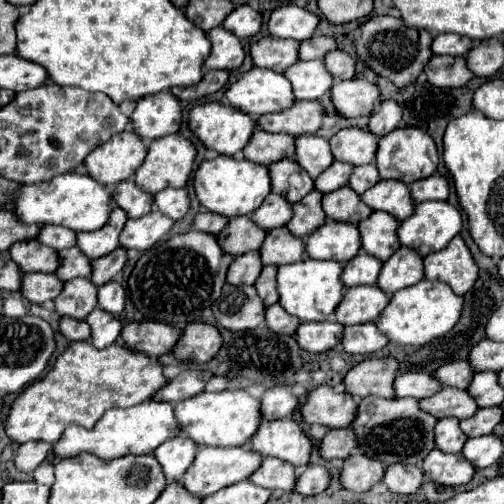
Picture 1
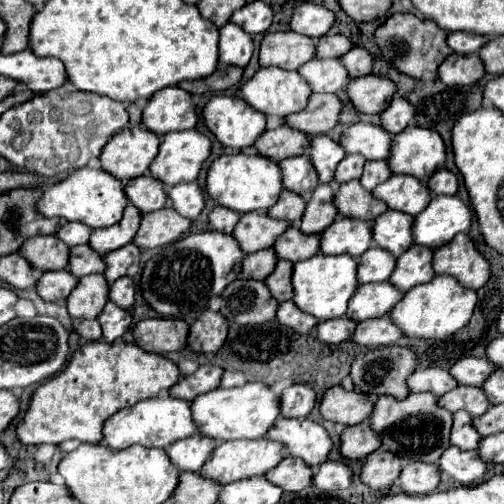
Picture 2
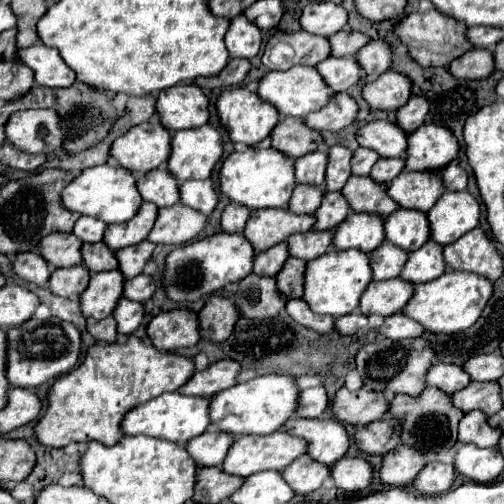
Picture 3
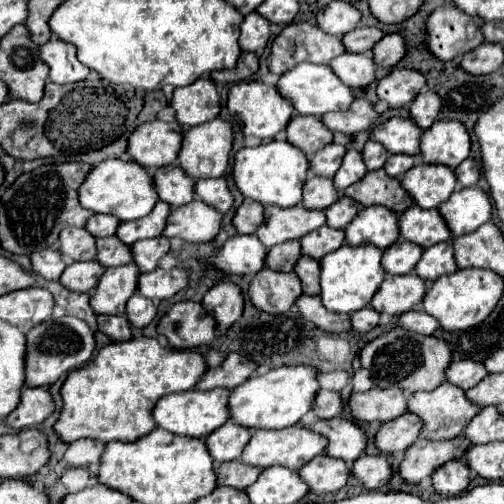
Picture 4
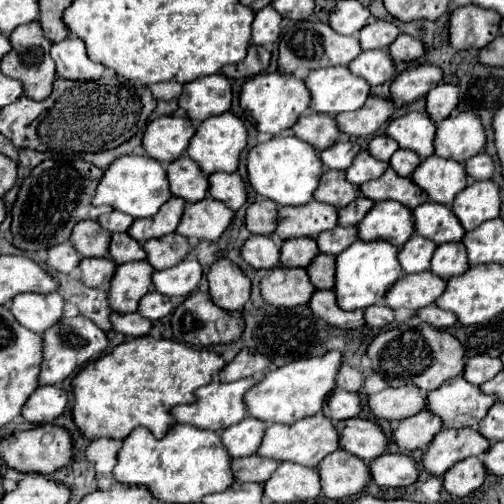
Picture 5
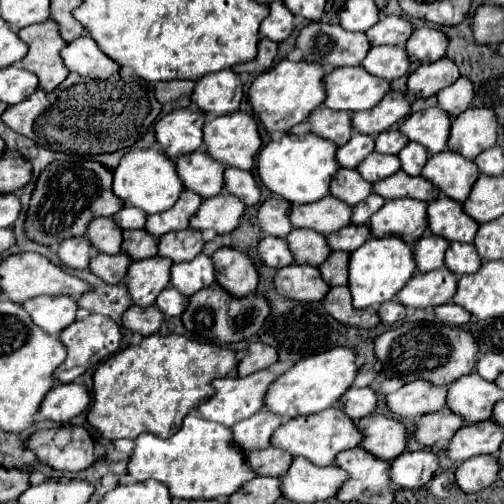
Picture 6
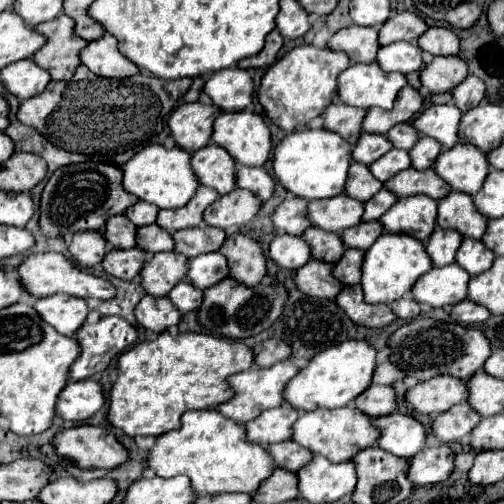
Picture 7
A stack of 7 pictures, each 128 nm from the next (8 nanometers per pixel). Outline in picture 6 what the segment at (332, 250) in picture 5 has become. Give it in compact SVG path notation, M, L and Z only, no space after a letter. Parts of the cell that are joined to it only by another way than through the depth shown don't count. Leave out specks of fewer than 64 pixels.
M350 224L338 232L332 232L328 236L328 244L332 250L344 250L344 252L354 252L356 248L360 248L360 244L364 244L368 238L372 238L370 226L362 224Z

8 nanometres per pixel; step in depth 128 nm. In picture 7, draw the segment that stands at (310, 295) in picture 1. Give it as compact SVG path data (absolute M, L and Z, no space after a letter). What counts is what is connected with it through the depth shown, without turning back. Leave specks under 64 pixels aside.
M384 232L368 250L362 266L362 288L368 304L392 304L412 290L416 280L432 268L432 260L426 252L426 244L408 234Z

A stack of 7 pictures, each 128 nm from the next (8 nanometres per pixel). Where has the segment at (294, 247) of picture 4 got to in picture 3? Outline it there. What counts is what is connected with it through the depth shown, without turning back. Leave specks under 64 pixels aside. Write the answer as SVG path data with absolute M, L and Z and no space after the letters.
M286 242L276 244L276 246L256 254L254 272L260 276L276 276L282 270L286 260L288 260L288 244Z

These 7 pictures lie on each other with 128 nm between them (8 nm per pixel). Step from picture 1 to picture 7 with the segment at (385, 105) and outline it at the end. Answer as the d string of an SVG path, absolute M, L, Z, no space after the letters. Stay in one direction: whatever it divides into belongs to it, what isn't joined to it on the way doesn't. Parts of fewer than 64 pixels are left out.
M468 76L462 84L458 84L454 90L454 104L462 110L462 112L468 112L472 108L476 108L482 98L484 98L484 82L476 76Z

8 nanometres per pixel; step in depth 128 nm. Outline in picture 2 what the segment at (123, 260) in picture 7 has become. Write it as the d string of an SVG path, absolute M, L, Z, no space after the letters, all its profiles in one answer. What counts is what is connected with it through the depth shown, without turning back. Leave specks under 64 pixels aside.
M58 270L58 272L42 274L36 290L44 300L54 302L54 300L66 300L70 292L76 288L76 284L78 284L78 278L72 276L72 272Z

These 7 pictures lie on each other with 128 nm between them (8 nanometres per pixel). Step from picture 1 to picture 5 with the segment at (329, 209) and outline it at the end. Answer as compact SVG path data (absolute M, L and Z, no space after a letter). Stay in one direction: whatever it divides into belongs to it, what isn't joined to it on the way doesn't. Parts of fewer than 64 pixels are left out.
M388 168L378 180L364 182L360 186L362 194L374 202L378 200L398 200L408 208L416 208L428 200L428 194L420 190L410 178L398 176L392 168Z

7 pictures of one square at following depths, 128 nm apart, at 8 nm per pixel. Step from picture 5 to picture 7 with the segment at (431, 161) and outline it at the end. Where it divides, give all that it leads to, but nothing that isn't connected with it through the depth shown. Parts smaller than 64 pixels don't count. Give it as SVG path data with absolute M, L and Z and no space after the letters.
M460 142L438 156L434 170L452 186L452 190L474 196L482 188L490 164L486 152L478 150L474 144Z

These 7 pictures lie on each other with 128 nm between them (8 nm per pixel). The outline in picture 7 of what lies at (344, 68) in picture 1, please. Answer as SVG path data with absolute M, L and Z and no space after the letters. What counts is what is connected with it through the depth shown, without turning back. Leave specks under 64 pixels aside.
M444 26L428 28L420 36L418 44L424 52L430 52L434 56L450 56L450 54L458 54L460 50L460 38L450 28Z

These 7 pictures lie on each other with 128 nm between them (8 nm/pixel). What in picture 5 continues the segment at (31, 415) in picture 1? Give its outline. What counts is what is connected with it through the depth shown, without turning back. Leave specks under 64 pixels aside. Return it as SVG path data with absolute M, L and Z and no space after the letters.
M154 336L126 340L110 354L90 362L74 378L74 422L90 440L124 440L138 426L146 426L160 438L176 422L172 408L196 400L194 390L212 382L224 366L224 358L214 348L198 348Z

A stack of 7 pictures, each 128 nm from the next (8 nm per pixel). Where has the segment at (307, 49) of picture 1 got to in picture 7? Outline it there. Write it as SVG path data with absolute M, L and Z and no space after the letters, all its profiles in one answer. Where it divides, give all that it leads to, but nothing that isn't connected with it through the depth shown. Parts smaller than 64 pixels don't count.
M396 12L388 18L388 22L382 26L380 30L380 44L392 44L392 42L400 42L400 40L416 40L420 38L424 32L428 30L428 24L412 14L412 12Z

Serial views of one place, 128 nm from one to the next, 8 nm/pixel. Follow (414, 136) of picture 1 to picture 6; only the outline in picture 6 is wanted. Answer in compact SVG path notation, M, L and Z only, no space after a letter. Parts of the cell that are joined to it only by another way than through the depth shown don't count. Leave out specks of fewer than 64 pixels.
M468 108L452 120L448 150L474 160L480 152L492 148L498 138L498 118L488 108Z

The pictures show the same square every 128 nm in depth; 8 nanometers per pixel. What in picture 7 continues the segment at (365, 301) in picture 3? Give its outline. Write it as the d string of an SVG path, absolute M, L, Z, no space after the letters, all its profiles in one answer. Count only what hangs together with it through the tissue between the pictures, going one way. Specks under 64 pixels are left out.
M458 264L432 268L432 272L428 272L428 276L422 276L416 288L412 288L412 294L420 304L444 308L466 300L468 280L470 274Z

